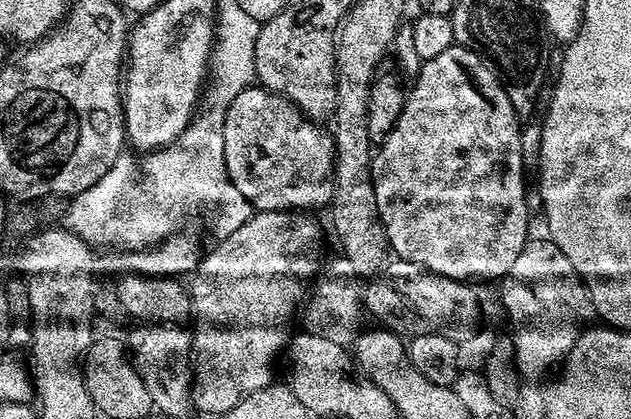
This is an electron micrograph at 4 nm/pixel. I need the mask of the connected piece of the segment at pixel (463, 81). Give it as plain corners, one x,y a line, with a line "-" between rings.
455,44
446,47
442,55
434,55
434,59
421,64
419,73
407,90
402,115
398,115
398,123
394,123
390,135
386,135
383,141
379,142
372,158
372,182
374,199
378,199
378,215
386,231
388,248
399,260
420,265
423,269
455,281
469,283
488,281
491,277
503,279
508,274
510,267
514,267
514,259
522,255
522,247
530,239
528,197
524,194
524,141
520,138
520,125
522,125
521,118
516,116
514,107
510,103
510,95
506,95
499,73
477,50

